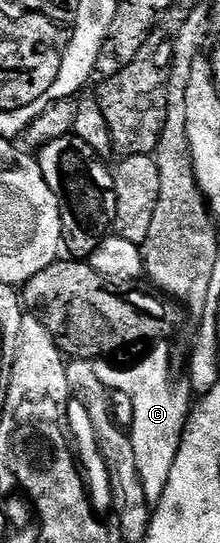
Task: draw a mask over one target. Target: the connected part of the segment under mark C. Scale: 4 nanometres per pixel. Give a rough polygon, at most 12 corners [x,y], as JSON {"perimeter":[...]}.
{"perimeter":[[169,345],[127,368],[92,363],[109,392],[133,401],[139,480],[155,504],[171,480],[191,409]]}

